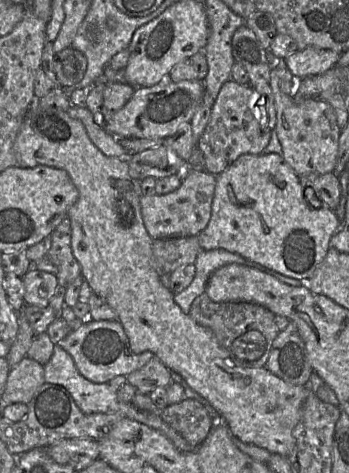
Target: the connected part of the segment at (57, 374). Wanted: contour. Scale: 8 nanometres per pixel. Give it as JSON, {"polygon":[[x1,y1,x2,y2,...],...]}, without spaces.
{"polygon":[[58,344,54,345,54,351,50,360,44,365,45,382,64,387,72,396,78,408,84,414,116,413,125,418,135,420,165,435,173,445,181,452,190,452,198,448,191,447,187,441,160,417,160,412,150,413,138,410,131,402,126,403,118,399,117,393,111,389,108,383,93,383,84,378,77,370,73,358]]}

